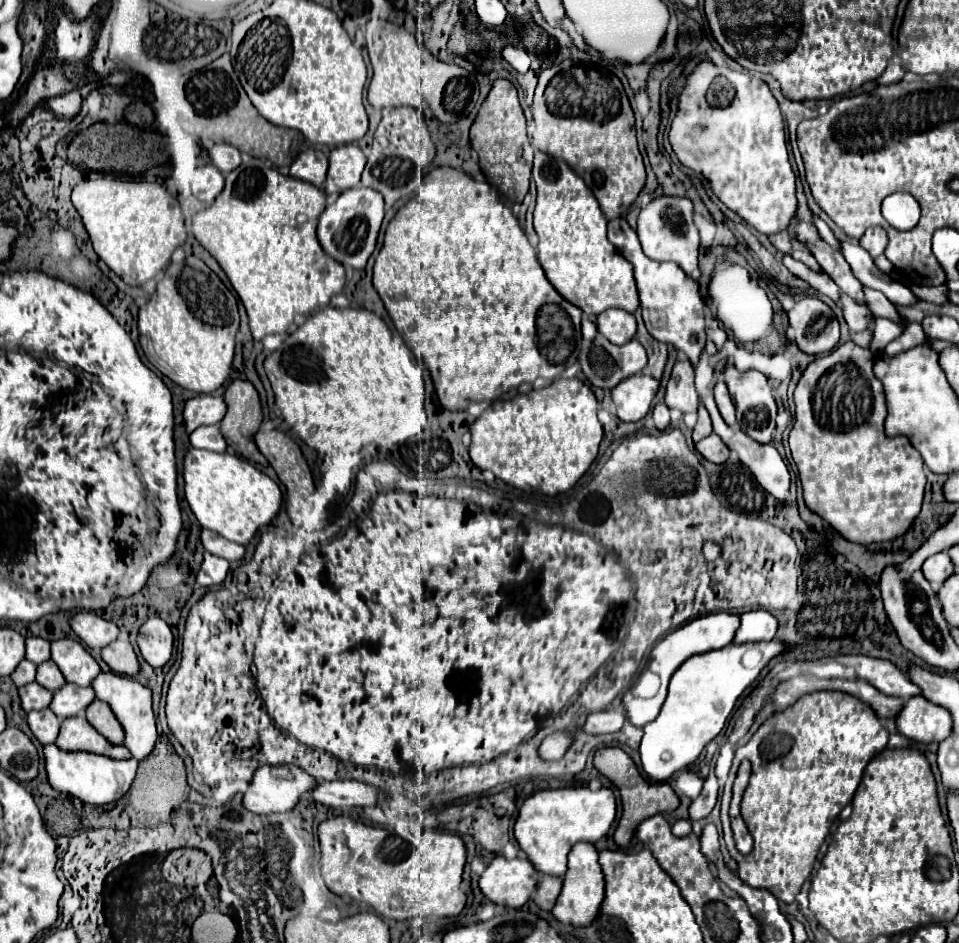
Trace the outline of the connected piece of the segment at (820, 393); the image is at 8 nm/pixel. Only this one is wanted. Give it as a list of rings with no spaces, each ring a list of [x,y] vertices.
[[[848,341],[832,353],[814,359],[802,373],[796,391],[796,419],[790,429],[790,451],[798,467],[806,505],[818,513],[844,539],[854,543],[890,541],[906,533],[922,507],[926,475],[920,453],[908,437],[888,437],[884,433],[886,397],[884,387],[872,371],[874,355],[870,349]]]

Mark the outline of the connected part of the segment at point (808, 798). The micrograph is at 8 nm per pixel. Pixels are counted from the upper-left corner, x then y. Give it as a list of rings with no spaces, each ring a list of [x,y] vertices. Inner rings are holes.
[[[816,691],[808,693],[808,697],[802,697],[796,701],[796,705],[790,705],[786,711],[772,713],[752,735],[752,739],[746,743],[746,747],[736,749],[736,757],[724,787],[722,795],[722,827],[724,827],[724,841],[728,847],[728,853],[732,859],[738,861],[738,877],[748,883],[750,887],[758,889],[772,889],[776,899],[784,903],[792,903],[814,869],[818,851],[830,833],[830,827],[838,813],[852,801],[852,795],[860,783],[862,771],[868,765],[868,761],[884,749],[888,743],[888,733],[880,725],[874,709],[860,701],[858,697],[850,697],[848,693],[840,691]],[[784,743],[792,743],[792,747],[784,753]],[[742,759],[748,759],[752,763],[752,777],[746,787],[744,799],[742,799],[742,817],[754,837],[754,849],[748,855],[742,855],[736,849],[736,843],[732,839],[732,829],[730,829],[730,819],[728,819],[728,803],[730,803],[730,793],[732,793],[732,781],[736,777],[736,769]]]

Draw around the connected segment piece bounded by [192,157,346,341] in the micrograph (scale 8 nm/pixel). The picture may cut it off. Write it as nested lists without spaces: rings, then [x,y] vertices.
[[[252,157],[252,159],[244,161],[240,167],[236,167],[234,171],[230,171],[230,173],[226,175],[226,187],[224,187],[224,191],[216,197],[216,201],[214,201],[208,209],[204,209],[204,211],[200,211],[200,213],[196,213],[196,215],[192,217],[192,233],[194,233],[194,237],[208,249],[208,253],[210,253],[212,257],[216,257],[216,261],[218,261],[220,267],[222,267],[222,271],[228,275],[232,287],[236,289],[238,297],[242,299],[242,303],[244,303],[244,307],[246,307],[246,313],[248,313],[248,319],[250,319],[250,331],[252,331],[252,337],[254,337],[256,341],[260,341],[262,337],[266,337],[266,335],[270,335],[270,333],[286,333],[288,325],[292,323],[292,319],[294,319],[298,313],[306,315],[306,313],[312,313],[312,311],[316,311],[316,309],[322,309],[322,307],[326,307],[326,305],[330,303],[330,297],[332,297],[332,295],[338,295],[338,293],[344,291],[344,285],[346,285],[344,265],[340,265],[338,261],[332,261],[332,257],[328,257],[328,253],[324,253],[324,249],[320,247],[318,237],[316,237],[318,217],[320,217],[320,213],[322,213],[324,209],[326,209],[326,193],[324,193],[322,189],[318,189],[318,187],[314,187],[314,185],[310,185],[310,183],[304,183],[304,181],[300,181],[300,179],[294,179],[294,177],[284,177],[284,175],[280,175],[274,167],[268,167],[264,159],[254,159],[254,157]]]

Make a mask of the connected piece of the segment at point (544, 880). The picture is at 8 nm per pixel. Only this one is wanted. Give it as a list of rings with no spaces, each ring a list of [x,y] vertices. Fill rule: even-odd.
[[[542,875],[540,881],[538,881],[536,895],[534,895],[536,905],[544,911],[552,911],[552,907],[556,905],[556,899],[560,895],[560,889],[562,889],[562,879],[560,877]]]

